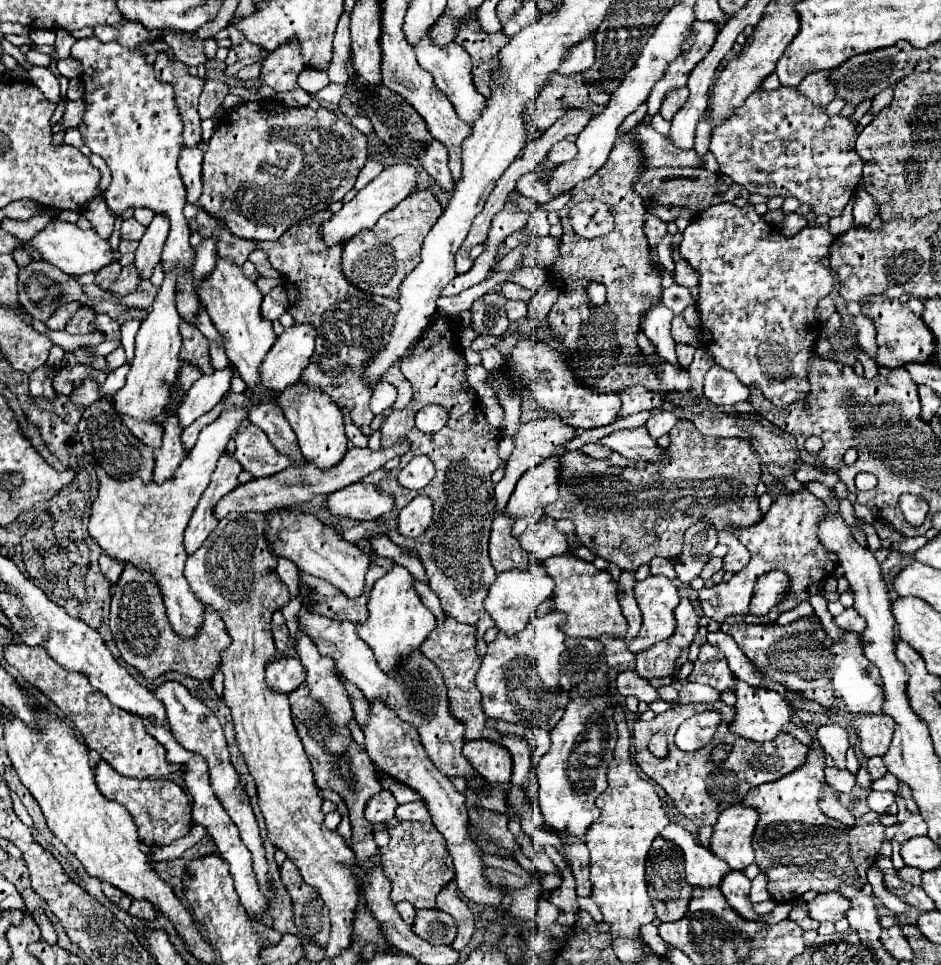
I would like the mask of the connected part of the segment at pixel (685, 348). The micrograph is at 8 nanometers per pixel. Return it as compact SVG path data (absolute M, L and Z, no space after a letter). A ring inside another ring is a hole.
M677 345L677 361L681 367L689 367L695 355L695 347L693 345Z

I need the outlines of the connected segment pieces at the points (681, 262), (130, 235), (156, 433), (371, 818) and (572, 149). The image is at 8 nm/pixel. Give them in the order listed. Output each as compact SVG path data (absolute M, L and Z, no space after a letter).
M677 231L673 235L673 263L675 263L675 283L685 285L693 297L697 297L697 283L699 277L695 275L695 271L691 269L691 265L681 257L679 253L679 245L682 240L682 234Z
M129 217L123 221L123 227L121 227L121 239L133 239L133 241L139 241L143 237L143 231L145 227L135 219L135 217Z
M121 415L121 421L131 429L131 433L141 439L143 443L151 445L151 447L159 447L159 441L161 441L161 427L155 423L155 421L137 421L137 419L131 419L129 415Z
M379 791L375 797L369 799L367 807L365 807L365 819L369 823L389 823L395 817L395 809L397 809L397 801L389 791Z
M563 139L563 141L559 141L559 143L555 143L555 145L551 147L547 159L549 159L553 165L561 165L561 163L565 163L565 161L571 161L575 155L577 155L575 143Z

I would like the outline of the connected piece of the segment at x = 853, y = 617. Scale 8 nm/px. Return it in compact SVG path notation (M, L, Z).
M853 607L845 609L839 617L835 617L835 623L837 623L841 629L853 631L853 633L857 633L857 635L861 635L861 633L863 633L863 627L865 627L863 617L861 617Z

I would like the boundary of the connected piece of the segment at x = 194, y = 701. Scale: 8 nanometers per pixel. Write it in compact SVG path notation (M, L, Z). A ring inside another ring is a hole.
M165 681L165 685L159 685L157 689L153 689L153 695L165 705L167 711L167 721L171 725L171 731L175 735L175 739L189 751L199 753L201 757L205 757L207 765L209 765L209 773L211 773L211 787L217 795L217 799L221 801L221 805L225 807L225 811L229 813L229 817L233 819L233 823L239 827L241 839L245 843L245 847L251 851L253 855L253 871L257 875L257 883L259 883L259 891L267 897L267 901L271 903L275 899L275 887L269 875L269 867L267 867L267 859L265 859L265 847L261 841L261 833L259 833L259 825L257 819L253 815L249 797L245 795L245 789L241 785L239 773L235 771L235 767L231 765L229 759L229 747L223 735L223 729L219 725L219 719L213 715L211 709L207 709L197 697L193 697L187 687L183 687L177 681Z

